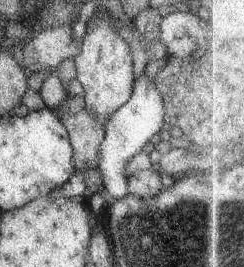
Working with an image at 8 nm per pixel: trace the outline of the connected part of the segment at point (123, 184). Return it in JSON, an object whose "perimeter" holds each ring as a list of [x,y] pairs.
{"perimeter":[[[145,73],[134,81],[132,95],[129,100],[113,113],[105,124],[103,142],[99,151],[99,172],[102,174],[102,186],[105,188],[105,198],[113,202],[128,195],[128,180],[125,174],[126,164],[163,128],[163,114],[165,103],[154,79]]]}

